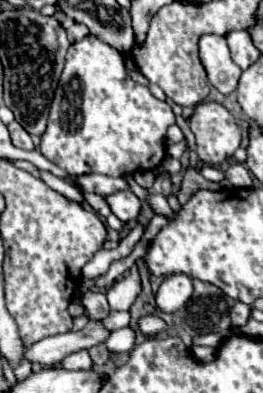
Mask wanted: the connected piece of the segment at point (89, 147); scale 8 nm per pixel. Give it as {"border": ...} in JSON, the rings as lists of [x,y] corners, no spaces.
{"border":[[[85,36],[83,40],[73,42],[65,56],[65,68],[51,102],[51,114],[43,134],[41,154],[75,176],[85,172],[129,176],[137,170],[157,170],[165,158],[165,132],[171,124],[175,124],[171,106],[163,100],[157,100],[147,86],[131,80],[125,70],[123,54],[101,42],[97,36]]]}

